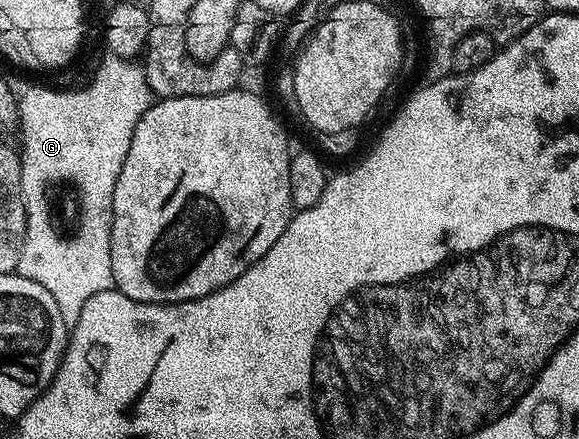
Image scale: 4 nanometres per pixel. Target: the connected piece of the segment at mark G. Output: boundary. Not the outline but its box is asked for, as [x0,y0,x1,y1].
[16,53,156,328]

